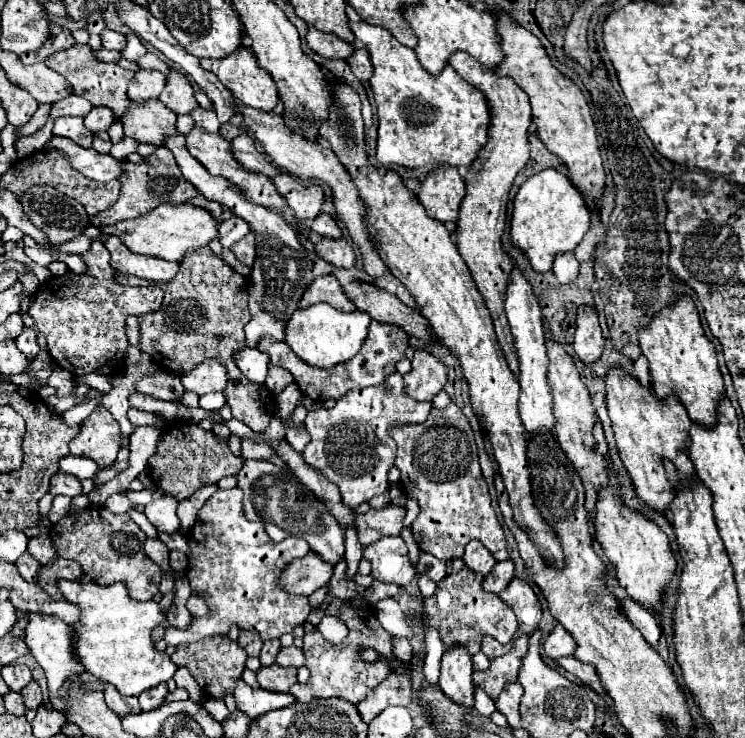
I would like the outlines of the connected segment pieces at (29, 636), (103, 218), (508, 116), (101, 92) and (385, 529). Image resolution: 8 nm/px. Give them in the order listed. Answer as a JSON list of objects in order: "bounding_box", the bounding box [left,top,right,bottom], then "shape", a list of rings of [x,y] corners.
[{"bounding_box":[25,613,83,697],"shape":[[[27,613],[27,627],[25,627],[25,645],[29,649],[29,653],[37,659],[37,663],[43,667],[47,681],[49,681],[49,693],[53,697],[57,697],[57,689],[61,687],[63,679],[69,677],[71,673],[81,673],[83,665],[77,661],[77,657],[73,657],[71,653],[71,627],[67,623],[63,623],[59,617],[45,617],[39,613]]]},{"bounding_box":[89,147,197,225],"shape":[[[159,147],[153,155],[145,157],[143,163],[123,161],[123,175],[119,177],[119,183],[121,183],[119,199],[107,211],[101,211],[101,213],[89,217],[93,225],[113,225],[123,219],[135,219],[143,213],[149,213],[151,209],[155,209],[161,203],[181,205],[197,195],[197,189],[193,189],[193,185],[189,185],[189,181],[185,181],[185,177],[181,175],[181,169],[177,169],[177,161],[175,161],[173,153],[167,147]]]},{"bounding_box":[449,53,531,375],"shape":[[[453,53],[449,65],[457,71],[461,79],[465,79],[471,87],[477,87],[491,107],[491,123],[489,123],[489,141],[481,149],[479,157],[473,161],[469,171],[465,173],[467,195],[459,207],[457,219],[457,249],[459,255],[465,259],[473,281],[479,293],[485,299],[485,305],[491,313],[493,327],[497,333],[499,347],[509,363],[509,369],[517,375],[517,351],[513,349],[513,335],[505,317],[505,293],[511,281],[511,267],[513,261],[501,247],[501,235],[505,227],[505,211],[507,211],[507,197],[513,185],[515,175],[527,165],[529,161],[529,125],[531,125],[531,103],[517,89],[517,85],[509,77],[497,77],[493,71],[485,69],[479,61],[475,61],[467,53]]]},{"bounding_box":[45,45,133,119],"shape":[[[73,45],[61,53],[53,53],[45,59],[45,65],[53,71],[57,71],[59,75],[63,75],[73,89],[73,95],[85,97],[93,107],[107,107],[113,111],[115,119],[121,119],[125,115],[125,111],[129,109],[129,97],[127,97],[127,83],[133,79],[133,71],[125,71],[121,69],[117,63],[103,63],[97,61],[95,57],[91,57],[91,49],[89,45]]]},{"bounding_box":[355,505,405,547],"shape":[[[389,505],[385,509],[371,509],[369,513],[355,513],[355,527],[359,535],[359,543],[363,547],[379,541],[385,535],[399,535],[401,523],[405,517],[405,509],[397,505]]]}]

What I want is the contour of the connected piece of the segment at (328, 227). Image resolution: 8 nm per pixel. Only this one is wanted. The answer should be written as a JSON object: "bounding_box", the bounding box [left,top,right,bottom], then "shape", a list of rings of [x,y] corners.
{"bounding_box":[311,213,341,239],"shape":[[[321,213],[321,215],[315,217],[315,221],[311,223],[311,229],[315,229],[315,233],[325,235],[325,237],[333,237],[333,239],[341,237],[341,229],[335,223],[335,219],[331,215],[325,215],[325,213]]]}

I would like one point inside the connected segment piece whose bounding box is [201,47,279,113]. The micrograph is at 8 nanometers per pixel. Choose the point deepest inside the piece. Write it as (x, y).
(239, 72)

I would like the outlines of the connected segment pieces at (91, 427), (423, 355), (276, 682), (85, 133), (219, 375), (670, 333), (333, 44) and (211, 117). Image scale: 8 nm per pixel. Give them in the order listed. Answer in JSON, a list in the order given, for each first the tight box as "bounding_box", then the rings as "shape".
[{"bounding_box":[71,407,121,469],"shape":[[[99,407],[93,411],[93,415],[89,415],[83,425],[81,425],[81,431],[73,437],[71,441],[71,453],[73,455],[87,455],[91,457],[101,469],[103,467],[109,467],[113,465],[117,453],[119,453],[119,439],[121,437],[121,431],[119,431],[119,423],[115,421],[115,417],[105,409],[105,407]]]},{"bounding_box":[405,351,447,401],"shape":[[[415,351],[411,371],[405,375],[405,389],[415,401],[433,401],[447,381],[447,369],[427,351]]]},{"bounding_box":[257,663,297,693],"shape":[[[277,663],[269,667],[261,667],[257,671],[257,683],[261,689],[275,691],[275,693],[287,693],[293,683],[297,683],[297,669],[295,667],[281,667]]]},{"bounding_box":[53,117,93,147],"shape":[[[59,117],[53,125],[53,135],[67,137],[81,147],[91,147],[93,139],[93,133],[83,125],[83,117]]]},{"bounding_box":[181,359,227,397],"shape":[[[209,359],[201,365],[197,365],[197,369],[193,369],[191,373],[181,377],[183,387],[187,391],[197,393],[199,397],[205,393],[213,393],[213,391],[223,391],[227,385],[227,369],[223,365],[219,365],[215,359]]]},{"bounding_box":[639,299,725,425],"shape":[[[679,299],[673,305],[661,309],[651,325],[639,333],[639,345],[649,361],[649,373],[657,399],[675,395],[681,405],[685,405],[691,421],[697,421],[699,425],[713,425],[713,417],[717,415],[717,401],[721,401],[725,387],[717,367],[715,347],[705,337],[693,301]]]},{"bounding_box":[305,27,355,59],"shape":[[[313,27],[307,31],[305,41],[307,41],[311,51],[315,51],[327,59],[347,59],[355,51],[353,45],[341,41],[339,37],[333,37],[331,33],[321,33]]]},{"bounding_box":[191,107,221,133],"shape":[[[197,107],[197,109],[193,109],[191,117],[193,117],[195,123],[199,123],[199,125],[201,125],[205,131],[209,131],[209,133],[219,133],[219,129],[221,129],[221,123],[217,121],[215,109]]]}]

